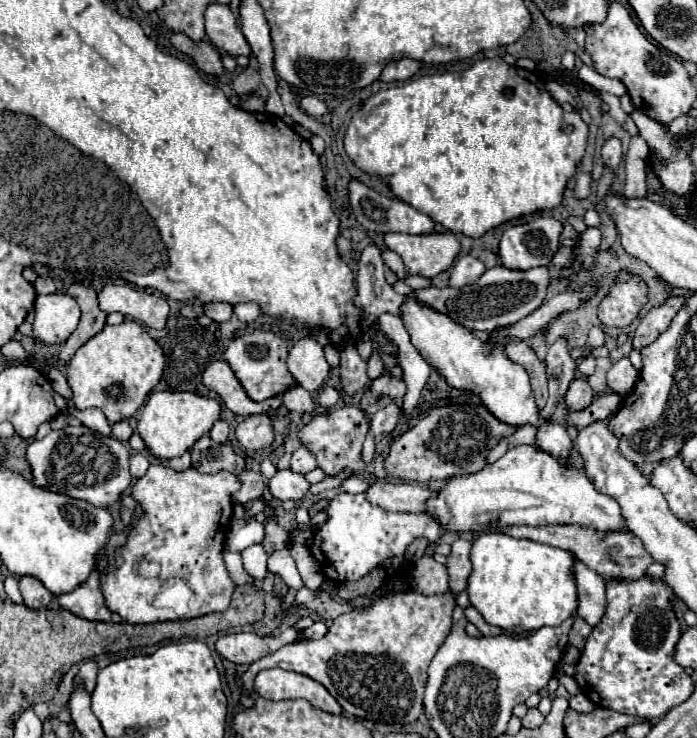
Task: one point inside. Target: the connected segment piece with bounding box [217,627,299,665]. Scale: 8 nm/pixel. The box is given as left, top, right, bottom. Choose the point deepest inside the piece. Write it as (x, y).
(244, 648)

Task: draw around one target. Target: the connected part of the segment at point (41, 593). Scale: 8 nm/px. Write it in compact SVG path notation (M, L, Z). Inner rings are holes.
M23 575L19 577L19 589L21 589L21 595L23 595L23 601L29 609L41 609L45 607L49 601L51 601L51 591L45 589L45 585L31 577L31 575Z

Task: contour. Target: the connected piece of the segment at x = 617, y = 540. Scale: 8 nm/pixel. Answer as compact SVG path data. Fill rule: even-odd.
M545 525L543 529L531 529L531 527L503 529L503 527L497 527L497 529L489 529L489 531L505 531L511 537L531 539L531 541L555 545L555 547L561 547L561 549L571 549L581 563L585 563L589 569L597 571L605 581L641 579L645 575L647 565L653 563L651 557L647 557L647 551L643 549L643 543L633 533L627 533L627 531L623 531L623 533L617 533L617 531L595 533L595 529L583 529L583 527L577 527L577 525Z

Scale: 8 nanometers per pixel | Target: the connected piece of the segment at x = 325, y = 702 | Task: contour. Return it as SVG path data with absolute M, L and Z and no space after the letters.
M263 669L257 673L253 689L265 699L305 699L311 701L311 705L319 705L319 709L327 709L329 713L343 713L341 705L331 697L331 693L321 683L303 673Z

